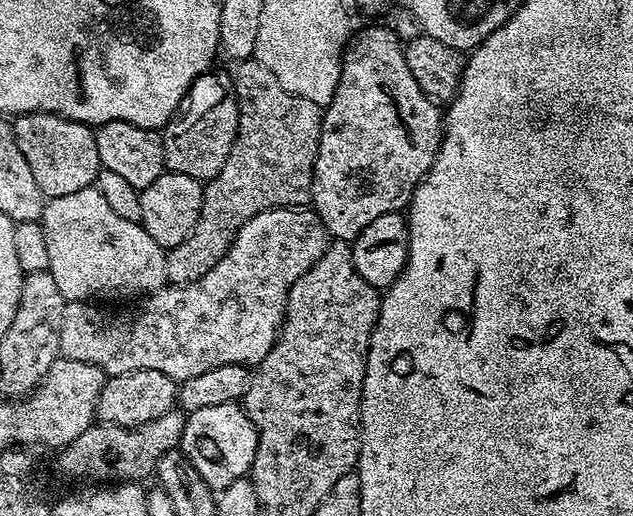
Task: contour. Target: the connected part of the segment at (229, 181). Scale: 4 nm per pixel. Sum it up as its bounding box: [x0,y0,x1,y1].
[166,60,323,284]

